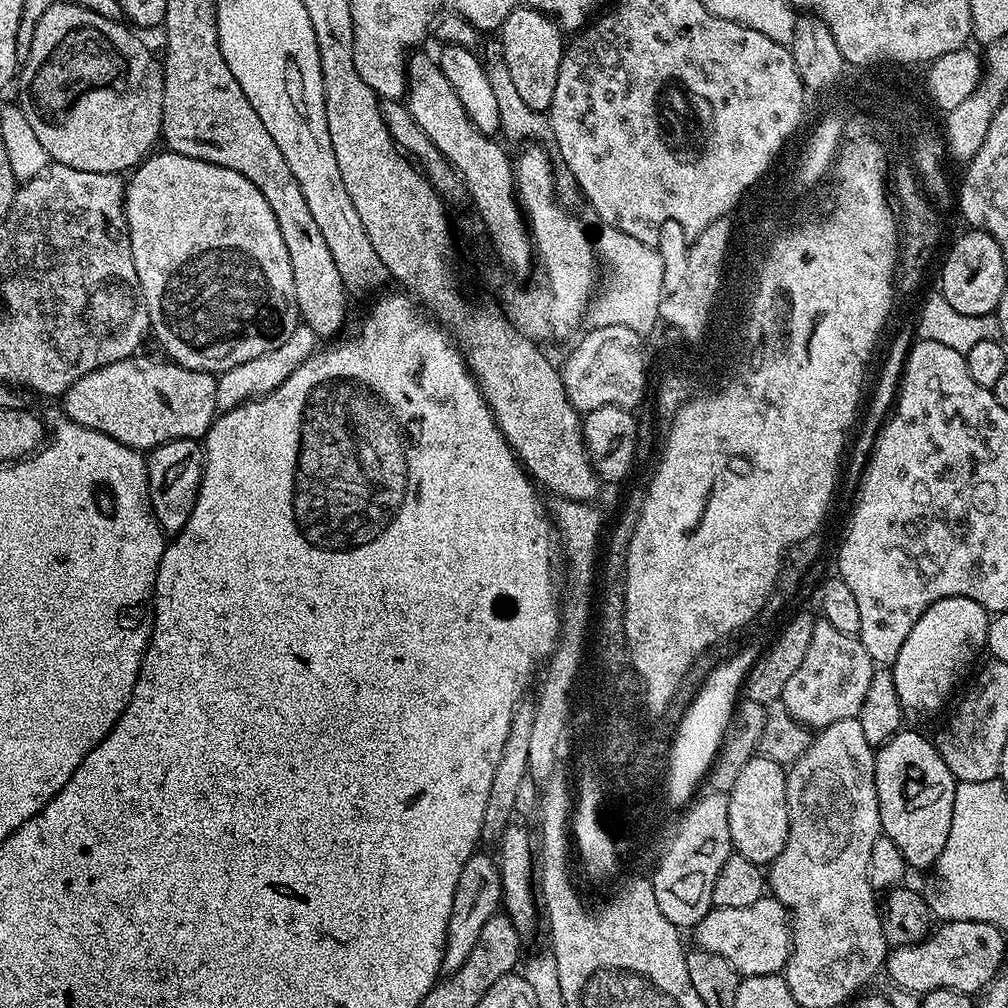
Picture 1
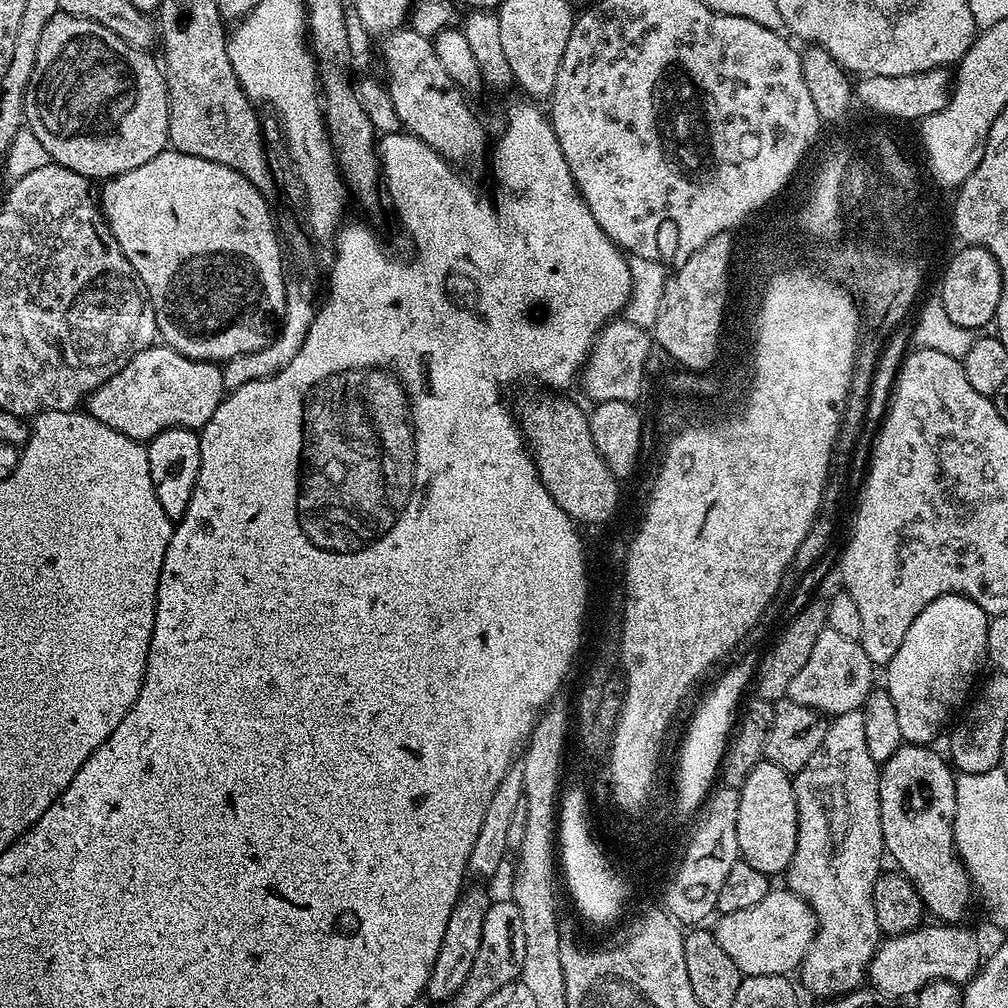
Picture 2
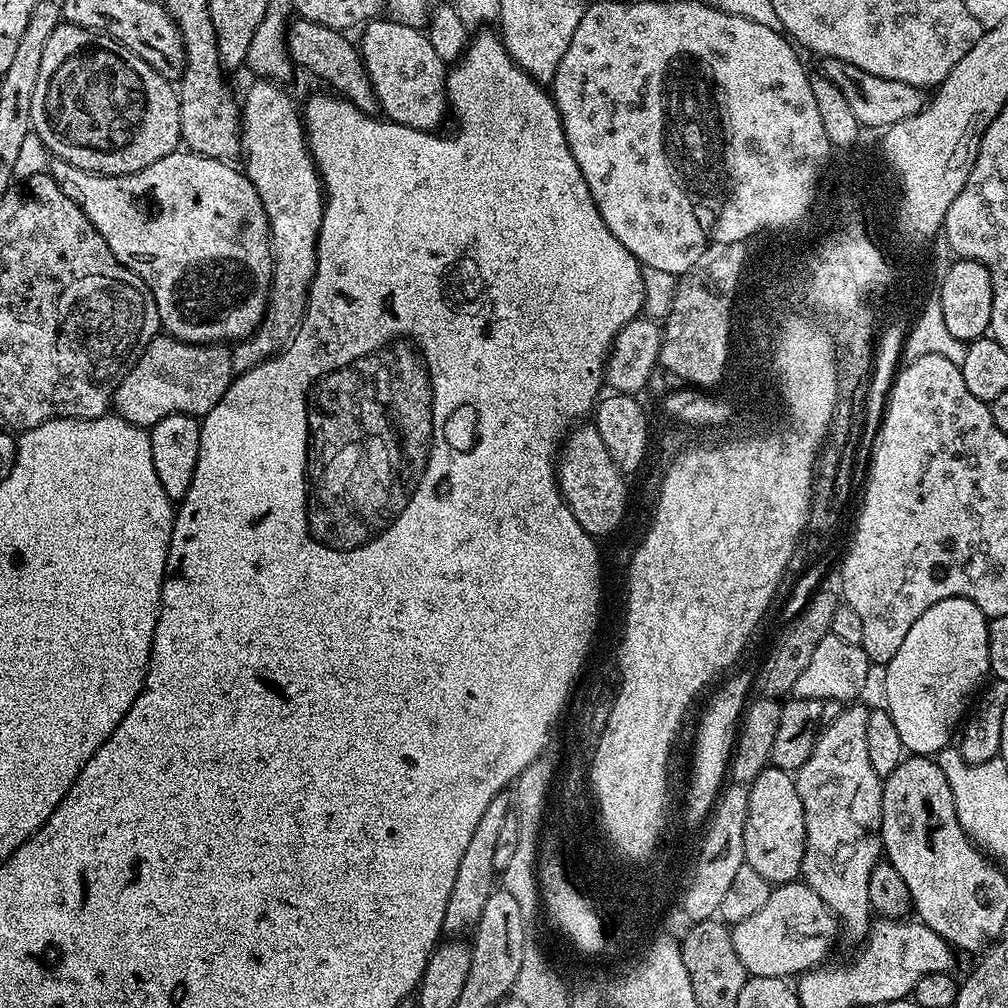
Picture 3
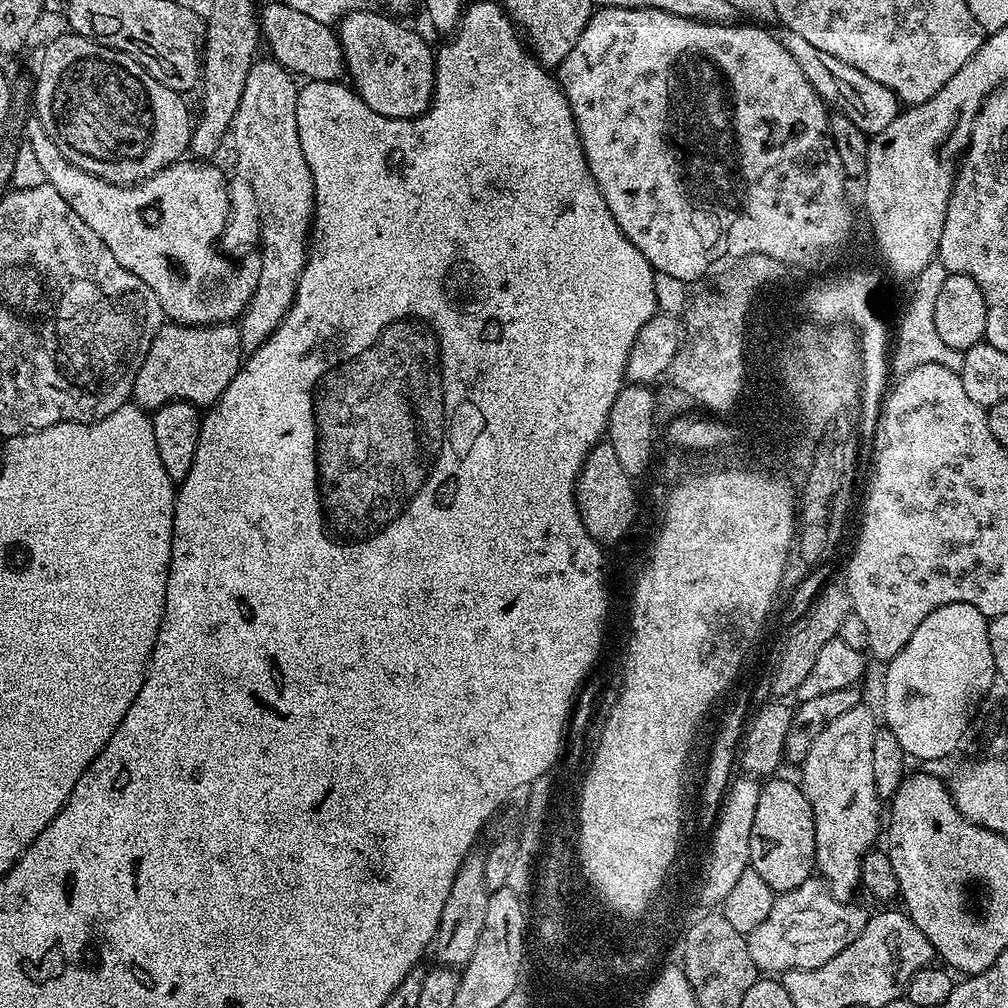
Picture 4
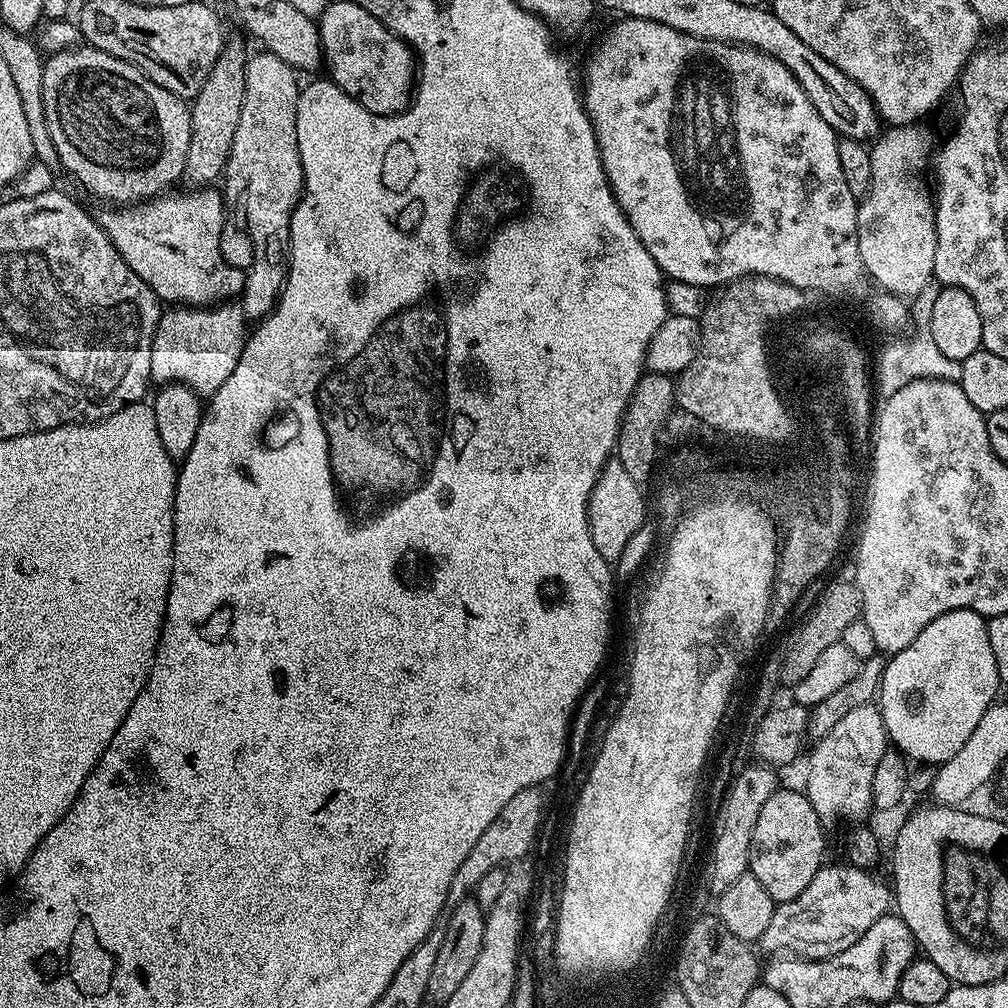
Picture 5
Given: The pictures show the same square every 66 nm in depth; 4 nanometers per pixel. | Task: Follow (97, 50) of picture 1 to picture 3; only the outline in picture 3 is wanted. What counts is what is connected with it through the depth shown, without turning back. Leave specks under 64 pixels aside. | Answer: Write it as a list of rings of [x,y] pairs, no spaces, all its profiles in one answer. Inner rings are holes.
[[[67,22],[60,23],[54,30],[54,34],[50,34],[49,40],[42,46],[42,67],[38,69],[38,83],[34,85],[34,102],[30,106],[30,114],[36,136],[42,138],[45,147],[55,159],[70,162],[75,168],[97,176],[125,176],[137,172],[150,166],[150,162],[158,162],[158,158],[166,158],[166,154],[177,151],[182,144],[179,126],[179,94],[173,81],[167,80],[161,72],[154,70],[150,62],[138,58],[138,54],[126,50],[126,46],[114,42],[114,38]]]

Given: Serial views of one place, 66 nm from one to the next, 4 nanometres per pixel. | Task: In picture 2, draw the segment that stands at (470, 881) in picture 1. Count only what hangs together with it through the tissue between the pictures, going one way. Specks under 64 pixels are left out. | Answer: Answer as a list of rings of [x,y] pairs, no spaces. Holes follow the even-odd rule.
[[[468,886],[461,891],[454,910],[450,910],[450,922],[446,922],[446,934],[442,934],[442,946],[438,946],[438,958],[434,958],[434,966],[430,970],[427,999],[433,1002],[449,1000],[462,988],[466,978],[470,978],[474,958],[478,958],[478,946],[482,946],[482,922],[486,922],[486,910],[493,902],[493,897],[488,897],[484,888]]]

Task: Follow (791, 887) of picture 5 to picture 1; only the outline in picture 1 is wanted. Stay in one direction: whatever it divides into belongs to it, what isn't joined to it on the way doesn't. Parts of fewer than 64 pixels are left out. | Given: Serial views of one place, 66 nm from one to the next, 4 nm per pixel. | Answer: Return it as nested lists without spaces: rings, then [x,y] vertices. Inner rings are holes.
[[[757,754],[742,766],[734,786],[726,795],[735,855],[761,866],[771,864],[778,854],[782,854],[782,846],[788,837],[785,769],[777,760]]]

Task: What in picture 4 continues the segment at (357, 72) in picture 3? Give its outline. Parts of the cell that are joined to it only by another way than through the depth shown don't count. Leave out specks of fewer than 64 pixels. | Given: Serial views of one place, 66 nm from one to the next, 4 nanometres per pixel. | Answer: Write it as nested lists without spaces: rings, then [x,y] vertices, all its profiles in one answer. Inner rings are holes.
[[[283,2],[268,4],[259,9],[260,31],[263,43],[268,44],[271,59],[287,68],[289,72],[305,81],[340,80],[345,75],[344,51],[340,45],[337,29],[330,24],[323,24],[301,11],[292,10]]]

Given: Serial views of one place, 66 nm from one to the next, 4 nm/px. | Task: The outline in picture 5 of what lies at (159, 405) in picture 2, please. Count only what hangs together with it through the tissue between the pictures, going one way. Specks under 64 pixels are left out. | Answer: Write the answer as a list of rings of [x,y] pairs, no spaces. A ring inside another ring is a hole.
[[[221,302],[215,306],[172,306],[161,311],[160,321],[152,339],[150,350],[150,374],[157,385],[175,384],[177,382],[190,386],[202,398],[210,398],[234,374],[238,358],[242,358],[246,339],[246,321],[244,310],[239,303]]]

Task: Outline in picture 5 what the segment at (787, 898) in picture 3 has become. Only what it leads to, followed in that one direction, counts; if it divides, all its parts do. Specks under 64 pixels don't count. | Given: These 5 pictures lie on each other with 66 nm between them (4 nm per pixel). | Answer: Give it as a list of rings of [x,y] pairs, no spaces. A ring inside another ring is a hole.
[[[847,862],[839,863],[825,863],[818,870],[818,874],[814,874],[810,886],[806,886],[806,890],[798,894],[798,898],[785,904],[777,904],[774,918],[770,918],[770,926],[766,926],[766,934],[762,934],[758,942],[759,947],[772,952],[768,954],[791,954],[802,956],[807,961],[825,960],[846,950],[846,946],[854,946],[854,942],[858,942],[858,938],[862,938],[862,934],[866,934],[866,930],[870,930],[870,926],[878,922],[878,918],[886,915],[894,900],[889,885],[887,883],[884,885],[878,877],[872,876],[876,874],[869,869],[857,868],[855,864]]]

